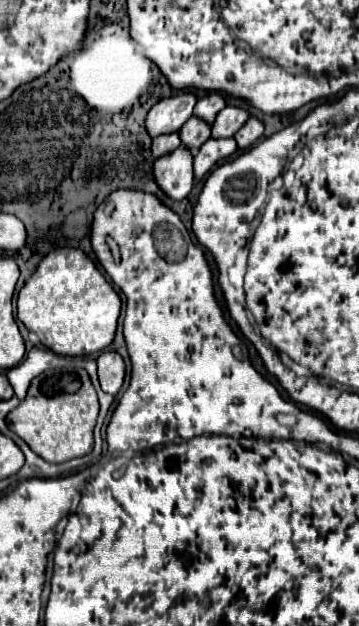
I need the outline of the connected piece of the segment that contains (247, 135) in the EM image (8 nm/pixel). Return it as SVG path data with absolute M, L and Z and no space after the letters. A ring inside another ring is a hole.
M250 117L246 121L246 125L242 125L242 129L234 135L234 139L240 149L248 149L250 145L254 145L262 137L262 133L264 133L264 123L256 117Z

